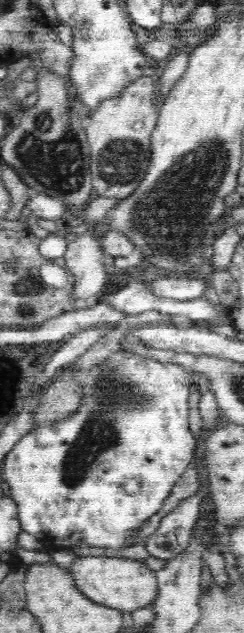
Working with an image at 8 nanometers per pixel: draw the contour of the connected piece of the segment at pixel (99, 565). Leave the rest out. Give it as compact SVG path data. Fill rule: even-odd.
M78 557L65 573L71 577L73 585L81 595L89 600L121 612L133 612L149 605L158 597L157 579L143 561L130 558Z

